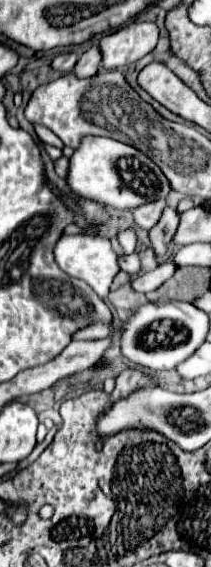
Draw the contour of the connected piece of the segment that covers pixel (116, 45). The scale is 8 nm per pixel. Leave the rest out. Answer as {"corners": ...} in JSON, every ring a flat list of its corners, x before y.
{"corners":[[130,22,116,32,102,36,102,66,116,70,150,54,158,44,158,26,152,22]]}

